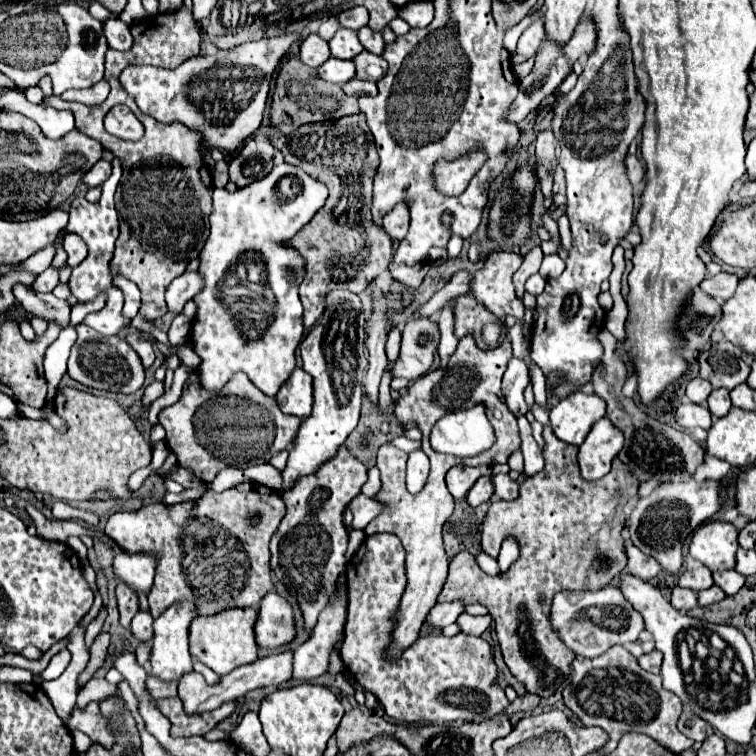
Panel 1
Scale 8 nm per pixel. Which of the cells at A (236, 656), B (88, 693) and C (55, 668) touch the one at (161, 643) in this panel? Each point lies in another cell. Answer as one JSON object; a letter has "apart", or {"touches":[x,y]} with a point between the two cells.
{"A":{"touches":[188,638]},"B":"apart","C":"apart"}

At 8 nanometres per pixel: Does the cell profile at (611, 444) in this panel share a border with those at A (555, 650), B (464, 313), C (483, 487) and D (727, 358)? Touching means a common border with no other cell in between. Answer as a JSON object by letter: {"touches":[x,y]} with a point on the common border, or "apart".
{"A":{"touches":[581,474]},"B":"apart","C":"apart","D":"apart"}

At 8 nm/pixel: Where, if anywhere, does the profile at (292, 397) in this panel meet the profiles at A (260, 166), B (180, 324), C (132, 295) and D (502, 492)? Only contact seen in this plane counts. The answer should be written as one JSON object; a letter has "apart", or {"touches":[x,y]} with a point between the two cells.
{"A":"apart","B":"apart","C":"apart","D":"apart"}

